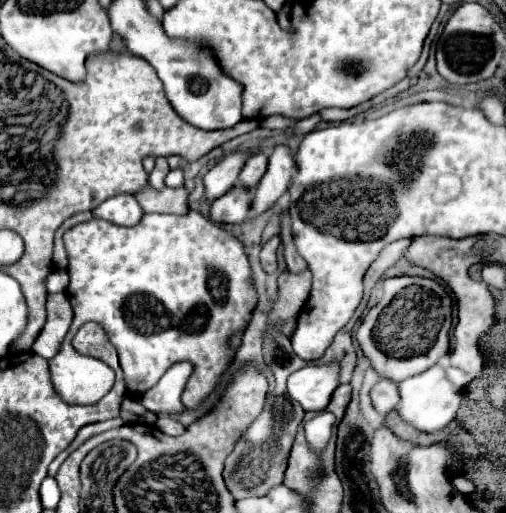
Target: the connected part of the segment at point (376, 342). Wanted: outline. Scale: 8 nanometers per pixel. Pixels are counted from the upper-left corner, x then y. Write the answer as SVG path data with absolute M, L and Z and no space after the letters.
M398 276L384 280L384 296L362 320L356 340L378 376L402 382L426 372L448 354L450 326L452 300L436 280Z

